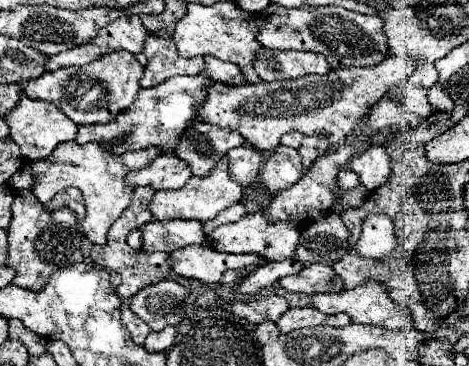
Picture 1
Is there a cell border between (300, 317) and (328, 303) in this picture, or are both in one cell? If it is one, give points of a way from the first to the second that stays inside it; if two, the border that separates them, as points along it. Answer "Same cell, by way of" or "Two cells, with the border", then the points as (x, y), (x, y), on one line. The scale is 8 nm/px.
Two cells, with the border (310, 304), (320, 310), (320, 312), (324, 312), (324, 314), (340, 315), (344, 313), (351, 318), (351, 323)

